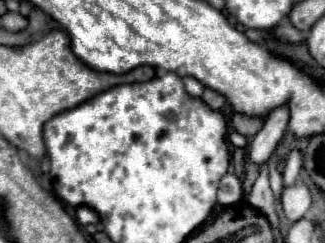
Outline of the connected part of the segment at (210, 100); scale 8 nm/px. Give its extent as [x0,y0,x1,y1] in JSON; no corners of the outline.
[201,88,225,110]

